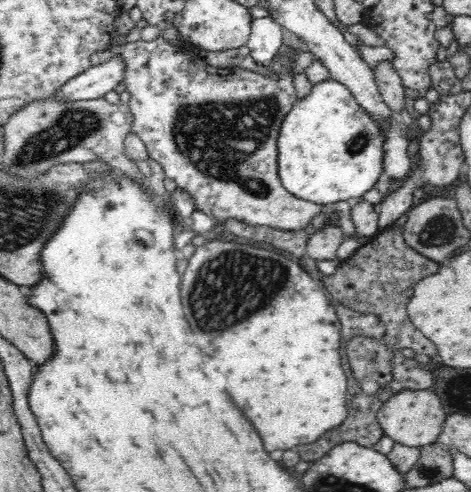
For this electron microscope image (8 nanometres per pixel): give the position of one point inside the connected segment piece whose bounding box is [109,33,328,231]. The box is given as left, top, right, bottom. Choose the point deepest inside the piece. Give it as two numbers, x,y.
214,131

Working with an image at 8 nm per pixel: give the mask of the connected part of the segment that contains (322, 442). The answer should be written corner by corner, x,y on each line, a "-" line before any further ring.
352,376
347,378
347,407
348,414
342,424
339,424
334,429
330,429
328,434
324,434
322,438
318,438
312,444
306,446
298,446
298,452
302,456
302,460
310,462
310,460
318,460
322,458
332,447
343,442
355,442
360,446
373,447
383,436
382,427
376,420
377,412
384,404
384,398
388,398
388,394
392,394
392,390
396,390
396,394
400,392
400,386
396,386
396,382
392,382
392,386
388,386
388,390
384,390
384,394
380,394
380,398
368,398
360,383

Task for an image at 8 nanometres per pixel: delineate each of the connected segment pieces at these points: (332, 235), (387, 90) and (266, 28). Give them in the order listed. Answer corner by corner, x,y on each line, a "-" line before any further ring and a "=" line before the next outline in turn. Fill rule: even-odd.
330,222
321,231
316,231
307,242
307,256
314,261
336,261
337,250
343,243
340,227
334,227
=
386,60
378,64
376,70
373,71
373,75
384,102
400,118
399,116
405,110
405,90
396,69
392,67
389,60
=
271,16
254,19
247,43
250,56
254,61
268,65
278,55
284,40
282,28

